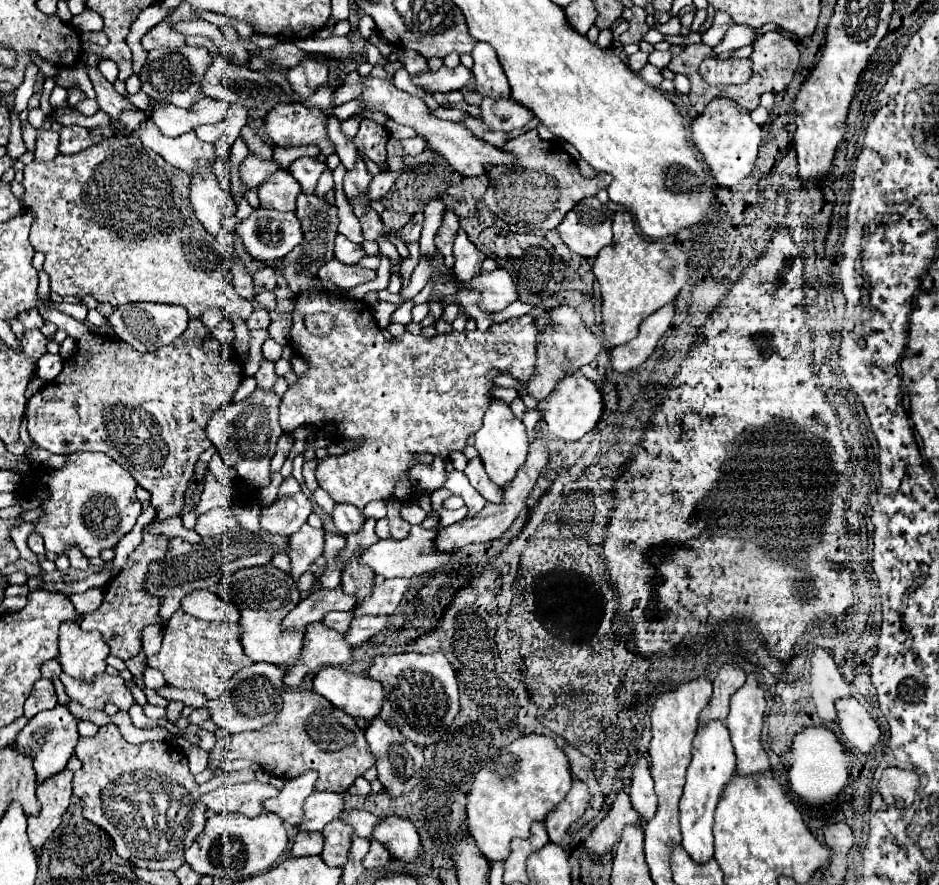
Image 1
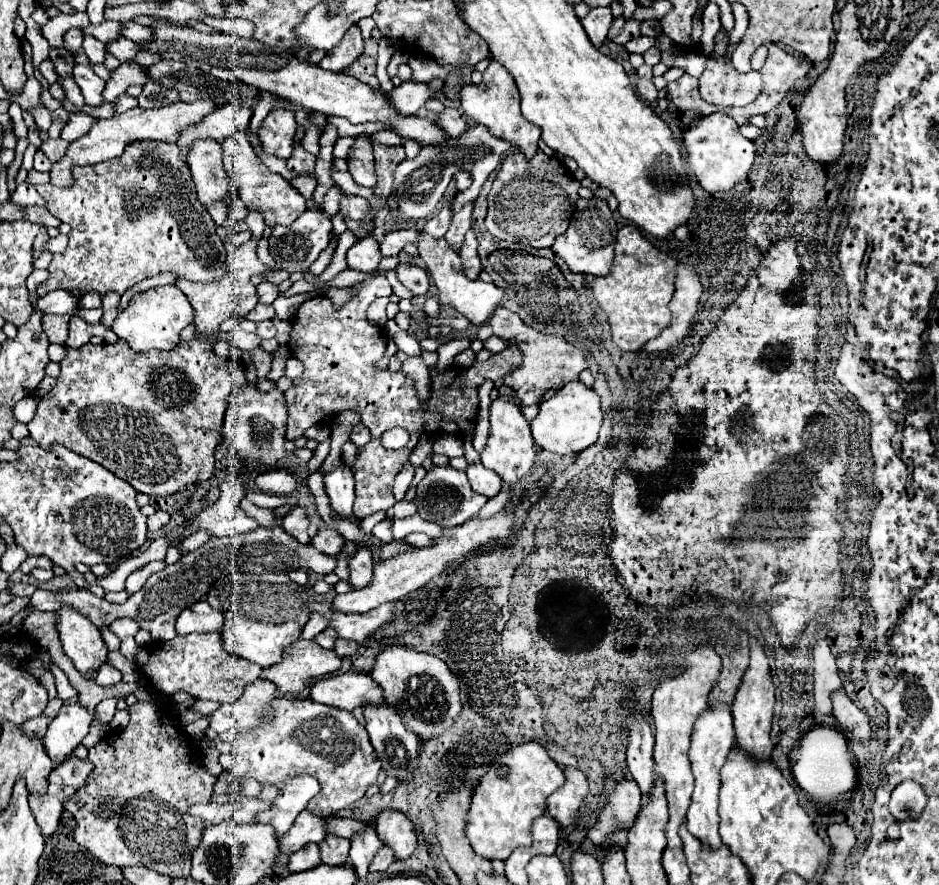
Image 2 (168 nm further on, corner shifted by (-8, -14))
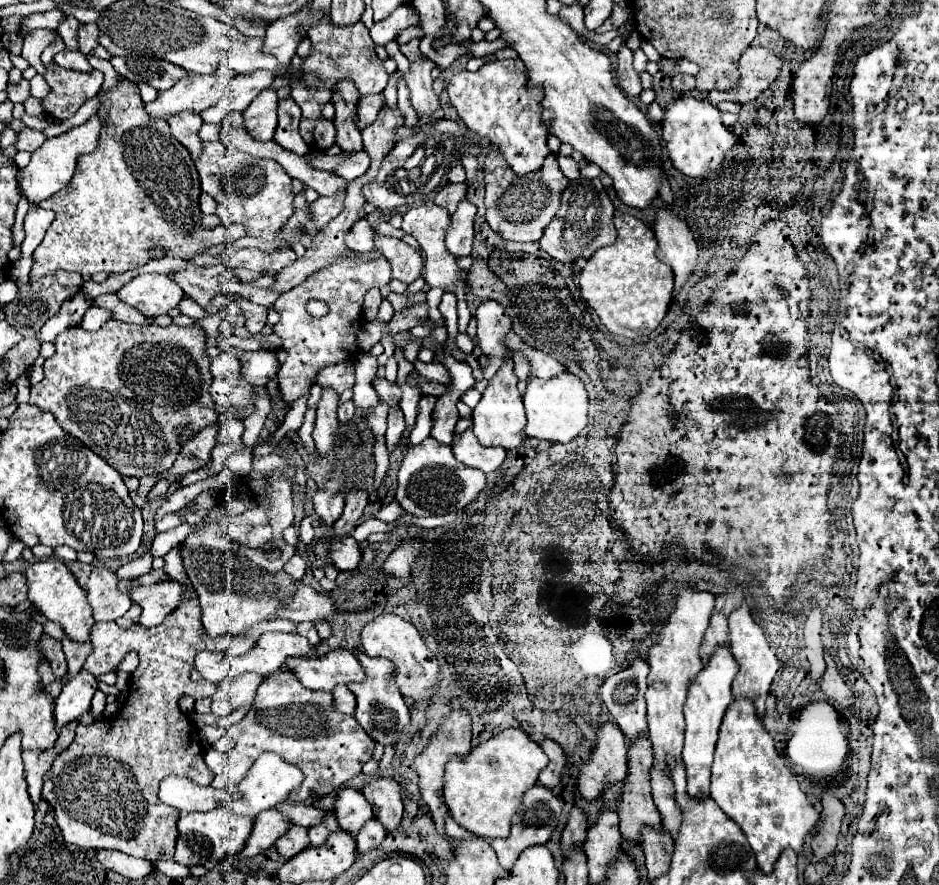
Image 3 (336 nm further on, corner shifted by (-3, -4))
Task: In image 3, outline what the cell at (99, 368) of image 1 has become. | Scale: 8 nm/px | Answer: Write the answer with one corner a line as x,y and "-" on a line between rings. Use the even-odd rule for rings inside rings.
109,320
97,332
87,332
79,326
67,328
55,338
55,348
57,352
45,360
45,378
31,386
31,404
53,412
57,424
65,432
79,438
121,476
141,478
145,474
167,472
181,450
173,428
193,424
199,432
217,422
215,404
207,390
211,386
211,372
205,352
205,332
197,328
181,328
175,324
167,328
137,326

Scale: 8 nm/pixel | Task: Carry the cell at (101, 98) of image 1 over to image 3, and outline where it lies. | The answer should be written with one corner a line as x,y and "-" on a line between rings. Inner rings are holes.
63,50
63,52
55,54
53,60
61,68
69,68
69,70
77,70
77,72
91,72
93,70
87,56
81,54
79,50

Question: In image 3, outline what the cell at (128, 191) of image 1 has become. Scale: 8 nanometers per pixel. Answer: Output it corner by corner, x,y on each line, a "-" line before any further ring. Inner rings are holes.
119,76
111,90
99,92
97,116
101,116
103,122
99,148
95,148
93,154
89,152
77,158
77,168
69,186
41,202
41,208
55,212
55,220
49,226
45,240
35,250
31,280
37,280
53,270
71,270
79,274
127,272
147,264
151,248
161,246
169,256
193,258
203,248
225,242
227,228
201,228
199,174
187,148
171,136
165,120
153,120
153,116
145,112
145,104
141,102
133,82

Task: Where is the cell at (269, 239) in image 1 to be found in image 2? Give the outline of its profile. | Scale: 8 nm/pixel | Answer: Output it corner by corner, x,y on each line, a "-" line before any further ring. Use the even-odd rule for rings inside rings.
316,206
308,208
292,226
276,226
272,230
272,236
268,238
268,252
276,262
278,270
286,272
304,272
312,266
312,262
320,256
324,248
330,244
330,230
332,222
330,216
324,210
318,210

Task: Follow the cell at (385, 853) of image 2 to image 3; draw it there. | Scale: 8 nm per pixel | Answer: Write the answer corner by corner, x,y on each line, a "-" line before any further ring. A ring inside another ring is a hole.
371,818
365,824
365,828
361,828
361,832
355,836
357,850
359,852
369,852
371,848
377,848
385,836
387,836
387,830
383,828
383,824
377,818

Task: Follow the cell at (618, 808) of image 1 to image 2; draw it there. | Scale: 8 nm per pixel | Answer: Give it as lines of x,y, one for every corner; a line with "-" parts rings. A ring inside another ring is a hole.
624,778
610,794
608,806
602,810
596,826
588,832
588,838
592,840
594,846
600,848
616,830
630,830
634,818
638,818
640,808
642,808
642,792
638,784
632,778

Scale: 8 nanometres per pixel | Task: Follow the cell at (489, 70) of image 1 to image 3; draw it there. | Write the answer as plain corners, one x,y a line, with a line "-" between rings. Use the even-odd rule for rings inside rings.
493,60
485,64
477,72
459,72
447,84
447,92
451,104
457,108
465,126
489,138
491,146
495,146
511,166
511,170
519,176
541,170
545,156
551,154
547,146
549,126
541,118
541,88
529,88
525,66
521,60

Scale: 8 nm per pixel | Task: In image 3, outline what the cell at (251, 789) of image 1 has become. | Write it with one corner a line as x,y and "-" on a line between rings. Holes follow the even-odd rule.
165,776
159,784
159,800
173,806
181,814
187,812
209,812
223,802
231,800
227,790
217,790
213,786
199,786
185,776

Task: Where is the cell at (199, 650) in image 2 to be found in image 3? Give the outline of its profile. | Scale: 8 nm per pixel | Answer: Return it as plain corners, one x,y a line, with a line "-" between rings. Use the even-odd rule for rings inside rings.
175,546
167,556
165,556
165,572
169,572
169,578
185,586
185,600
181,608
175,608
159,626
153,628
143,628
143,626
131,626
131,628
119,628
115,622
95,622
91,628
91,642
93,642
93,654
85,660
83,668
89,670
91,674
107,674
117,670
117,664
123,660
123,656
129,650
135,650
139,654
139,666
131,674
131,684
129,684
129,696
125,700
125,708
121,708
119,716
109,724
109,726
99,726
99,720
93,724
79,724
77,726
77,736
65,752
53,760
53,768
45,774
43,780
43,790
41,796
49,806
53,808
53,814
57,818
57,824
61,828
61,834
65,842
75,844
79,848
91,848
91,850
121,850
129,856
145,858
151,862
157,860
171,860
175,854
175,840
177,840
177,810
171,806
165,806
157,798
159,790
159,780
177,774
177,776
187,776
193,782
205,786
211,784
213,772
207,768
203,760
203,748
199,742
197,728
189,718
179,712
179,698
181,696
213,696
217,690
217,684
201,680
201,682
191,682
189,672
193,666
193,658
199,650
215,650
223,652
229,656
243,656
247,654
255,645
255,640
261,634
269,631
281,631
285,633
295,633
297,624
289,620
269,620
257,623
248,635
233,636
226,634
221,638
211,638
207,636
205,628
201,628
201,608
197,602
197,594
193,592
189,578
185,576
183,562
179,556
179,546
-
131,720
137,722
137,726
131,726
-
111,762
115,766
111,766
-
127,766
127,768
123,768

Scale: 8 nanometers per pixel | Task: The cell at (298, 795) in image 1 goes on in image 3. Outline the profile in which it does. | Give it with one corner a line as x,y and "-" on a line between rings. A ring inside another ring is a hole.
263,752
255,762
253,766
249,768
247,776
237,784
237,792
239,792
239,798
233,800
229,804
229,808
233,808
237,814
245,814
245,816
251,816
255,818
259,812
263,810
271,810
275,808
277,804
285,802
289,792
293,788
297,788
303,780
303,772
297,768
297,766
291,766
287,764
285,760
281,760
277,754
271,754
271,752

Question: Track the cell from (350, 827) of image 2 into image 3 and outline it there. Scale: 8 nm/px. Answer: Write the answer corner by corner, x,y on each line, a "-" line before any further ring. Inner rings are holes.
281,804
281,808
277,808
279,812
285,812
285,816
289,816
289,822
291,824
297,824
297,826
315,826
319,822
323,822
325,818
325,812
323,810
317,810
313,806
305,806
305,804

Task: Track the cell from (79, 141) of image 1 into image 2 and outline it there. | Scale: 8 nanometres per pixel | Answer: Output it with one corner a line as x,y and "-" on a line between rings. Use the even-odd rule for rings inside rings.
58,138
58,140
48,140
48,142
42,142
42,146
40,146
40,150
52,160
52,162
60,162
62,160
62,154
66,154
66,150
68,150
68,142
66,140
62,140
62,138

